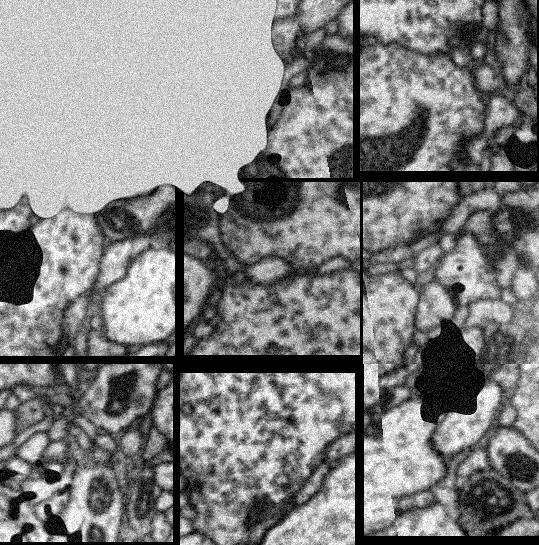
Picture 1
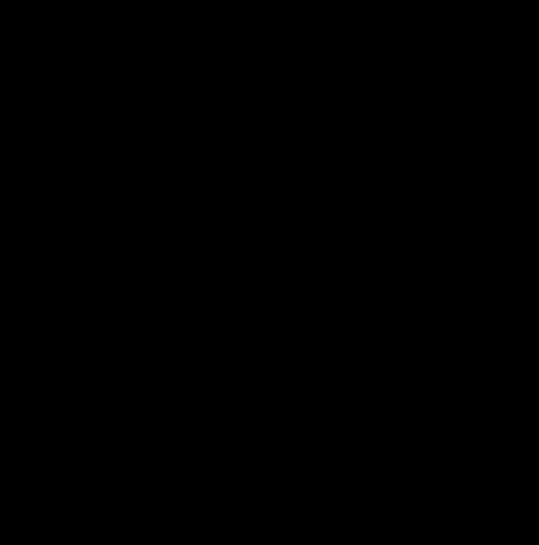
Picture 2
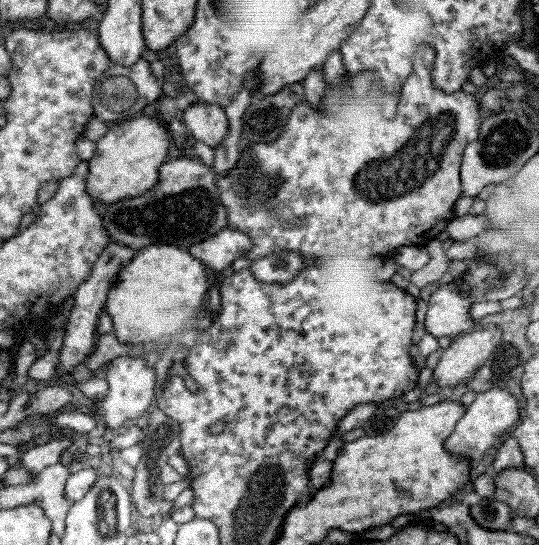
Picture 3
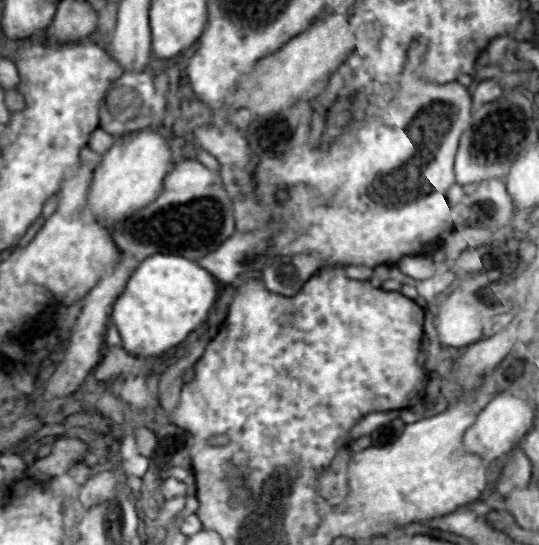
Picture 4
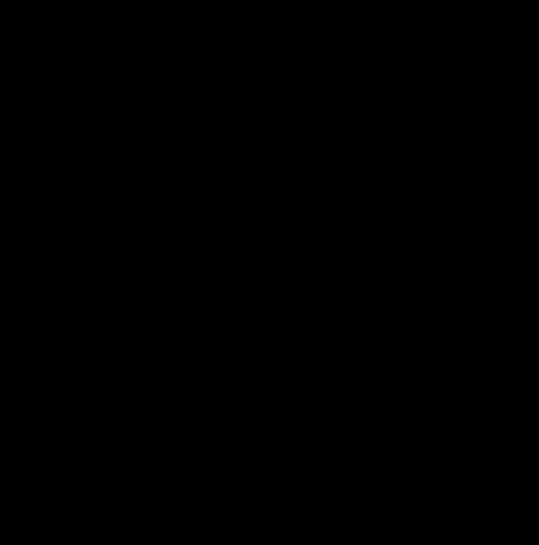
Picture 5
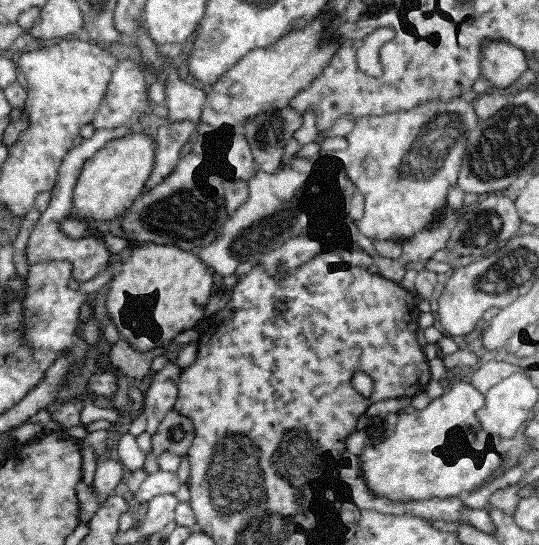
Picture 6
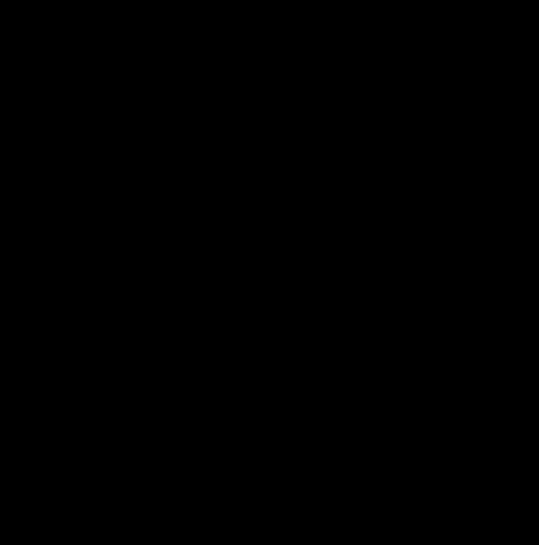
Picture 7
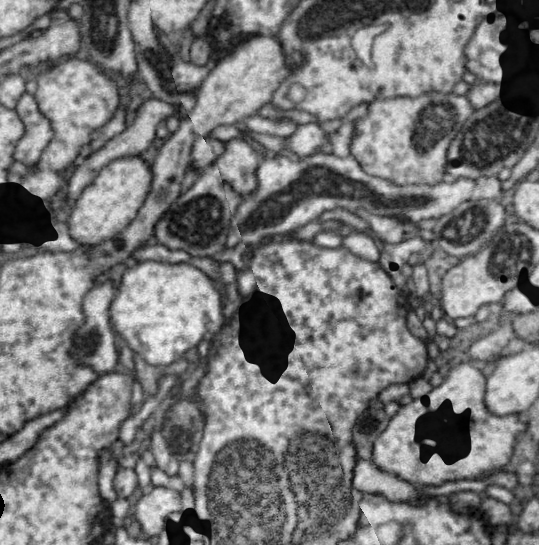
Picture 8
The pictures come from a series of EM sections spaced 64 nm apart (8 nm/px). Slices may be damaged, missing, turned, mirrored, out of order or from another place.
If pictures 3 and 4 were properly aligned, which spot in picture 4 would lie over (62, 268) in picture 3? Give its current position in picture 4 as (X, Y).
(68, 278)

